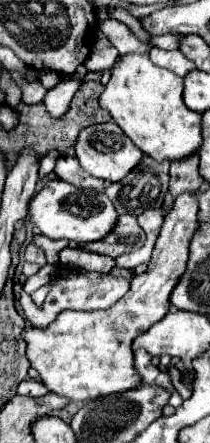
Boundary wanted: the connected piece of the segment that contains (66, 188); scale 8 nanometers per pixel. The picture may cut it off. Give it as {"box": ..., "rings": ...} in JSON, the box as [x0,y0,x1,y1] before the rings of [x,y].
{"box":[29,179,119,243],"rings":[[[53,179],[53,189],[45,185],[33,197],[29,205],[29,213],[31,213],[31,223],[37,225],[41,233],[47,235],[49,239],[67,239],[67,241],[79,241],[79,243],[91,243],[91,241],[103,239],[107,233],[113,231],[119,219],[105,191],[81,189],[61,179]]]}

